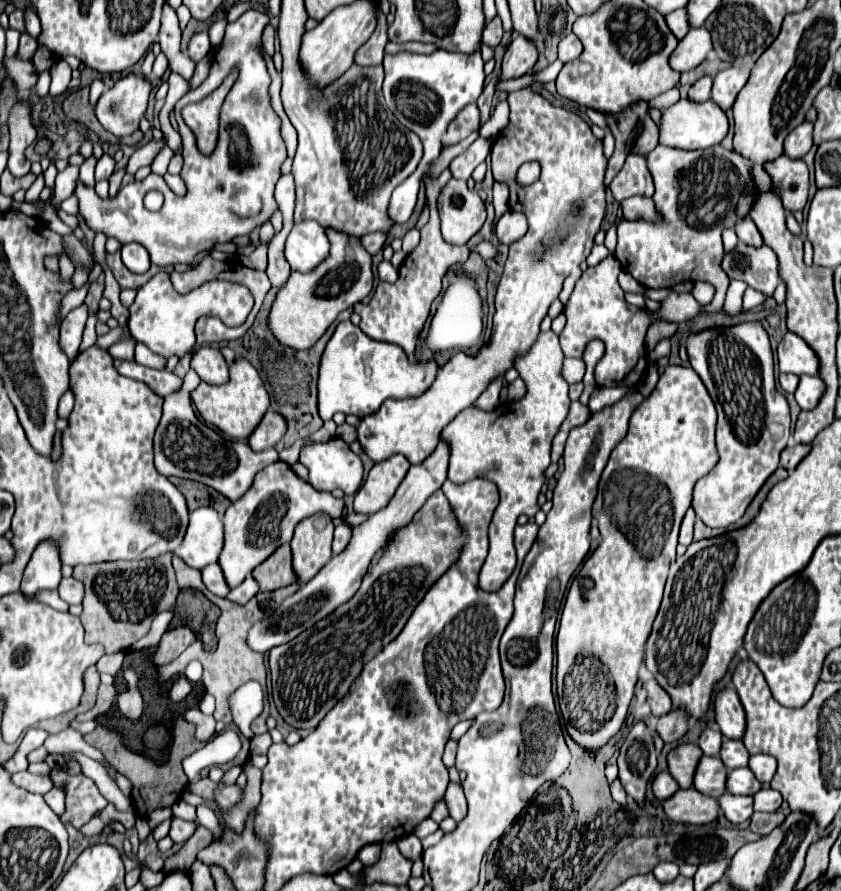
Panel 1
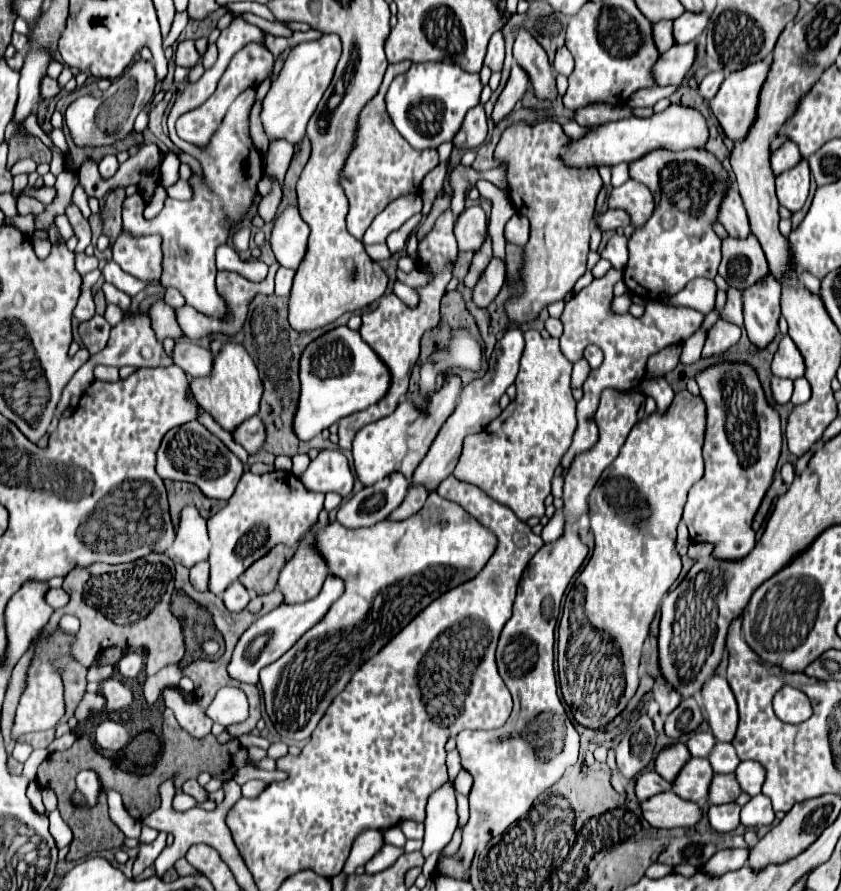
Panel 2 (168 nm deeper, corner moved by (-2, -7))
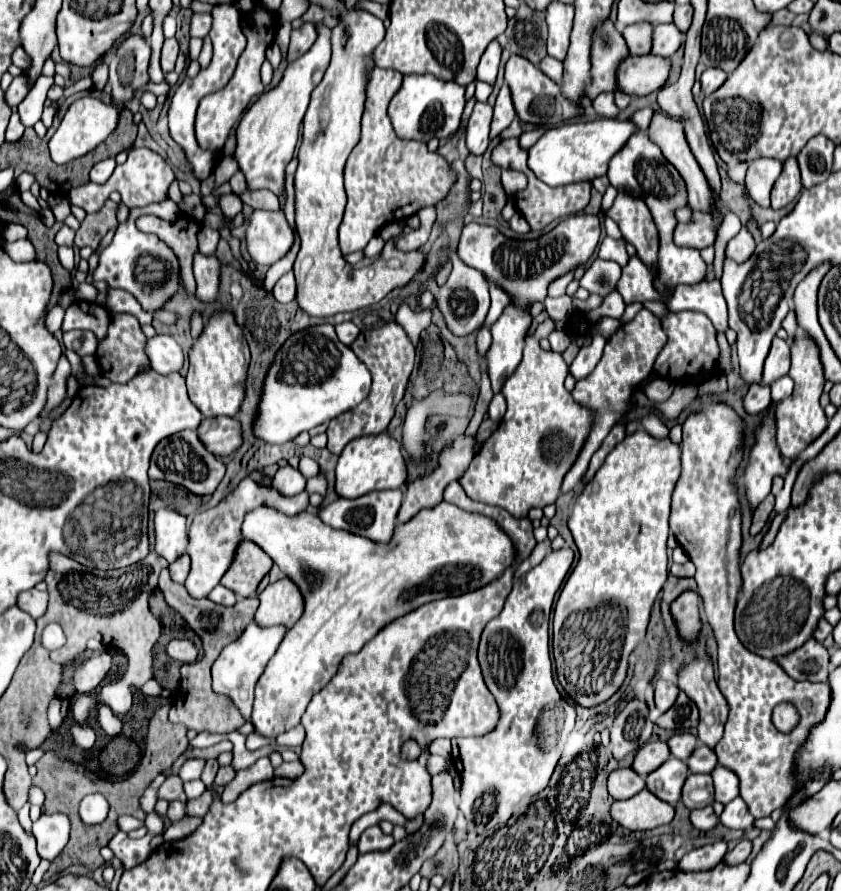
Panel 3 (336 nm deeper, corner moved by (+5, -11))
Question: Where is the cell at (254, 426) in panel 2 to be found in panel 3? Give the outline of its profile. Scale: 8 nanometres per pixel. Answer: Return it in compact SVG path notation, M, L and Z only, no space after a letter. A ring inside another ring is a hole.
M233 417L203 419L197 427L197 437L209 453L217 457L231 455L241 445L241 425Z

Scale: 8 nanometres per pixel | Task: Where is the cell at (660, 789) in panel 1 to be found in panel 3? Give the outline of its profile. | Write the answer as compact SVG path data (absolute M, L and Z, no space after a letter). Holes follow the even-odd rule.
M619 767L607 777L607 791L613 799L629 799L645 789L645 779L629 767Z

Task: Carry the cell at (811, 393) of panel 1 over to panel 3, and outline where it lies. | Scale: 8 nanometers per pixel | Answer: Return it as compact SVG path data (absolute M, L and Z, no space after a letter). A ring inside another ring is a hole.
M785 375L777 381L773 381L769 387L771 387L771 399L773 399L773 403L777 403L793 393L793 379L789 375Z

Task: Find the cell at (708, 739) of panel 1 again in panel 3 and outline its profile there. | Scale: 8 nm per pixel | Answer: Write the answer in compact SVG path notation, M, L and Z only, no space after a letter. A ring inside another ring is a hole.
M677 733L667 741L667 745L669 745L669 751L673 757L687 761L687 757L693 753L693 749L697 745L697 737L693 737L691 733Z

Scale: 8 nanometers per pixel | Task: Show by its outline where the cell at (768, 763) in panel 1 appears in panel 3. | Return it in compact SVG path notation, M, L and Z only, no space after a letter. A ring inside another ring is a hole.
M717 765L713 771L711 771L711 777L713 777L713 787L715 787L715 801L717 803L729 803L737 797L737 775L733 775L727 767L721 767Z

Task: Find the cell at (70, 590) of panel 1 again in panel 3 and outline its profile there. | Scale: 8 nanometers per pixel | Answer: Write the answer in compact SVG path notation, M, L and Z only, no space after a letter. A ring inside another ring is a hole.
M29 589L17 595L17 607L21 607L25 613L29 613L33 619L41 617L47 607L47 593L41 593L37 589Z

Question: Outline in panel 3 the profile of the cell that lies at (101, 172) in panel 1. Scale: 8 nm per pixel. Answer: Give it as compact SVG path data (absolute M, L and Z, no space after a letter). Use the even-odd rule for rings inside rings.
M105 159L105 161L99 161L97 165L93 165L91 169L91 181L93 183L105 183L111 173L115 169L115 159Z

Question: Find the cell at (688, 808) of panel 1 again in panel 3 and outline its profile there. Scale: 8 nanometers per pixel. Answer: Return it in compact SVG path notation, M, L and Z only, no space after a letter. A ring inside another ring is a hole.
M649 791L625 801L613 801L611 819L629 831L647 831L671 823L675 809Z

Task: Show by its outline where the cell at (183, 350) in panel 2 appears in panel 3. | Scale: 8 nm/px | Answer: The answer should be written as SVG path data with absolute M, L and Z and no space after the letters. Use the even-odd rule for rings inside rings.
M155 335L145 343L145 355L157 373L173 373L183 367L183 351L169 335Z

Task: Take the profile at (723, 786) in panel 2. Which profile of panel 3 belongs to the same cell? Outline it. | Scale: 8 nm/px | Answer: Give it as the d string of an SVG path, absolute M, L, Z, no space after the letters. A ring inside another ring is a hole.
M689 775L683 783L681 801L689 809L705 807L713 803L713 781L711 775Z

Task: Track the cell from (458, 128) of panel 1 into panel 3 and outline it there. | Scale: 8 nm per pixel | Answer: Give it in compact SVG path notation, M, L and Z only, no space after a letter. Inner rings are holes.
M475 103L475 109L467 123L467 147L473 155L483 155L489 145L489 123L493 119L493 107L489 103Z

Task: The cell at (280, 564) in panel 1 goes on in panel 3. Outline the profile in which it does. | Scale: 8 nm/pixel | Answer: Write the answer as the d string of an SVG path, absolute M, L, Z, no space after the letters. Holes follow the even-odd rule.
M253 541L239 543L235 557L221 579L221 585L231 589L239 597L255 597L259 581L269 573L273 561Z

